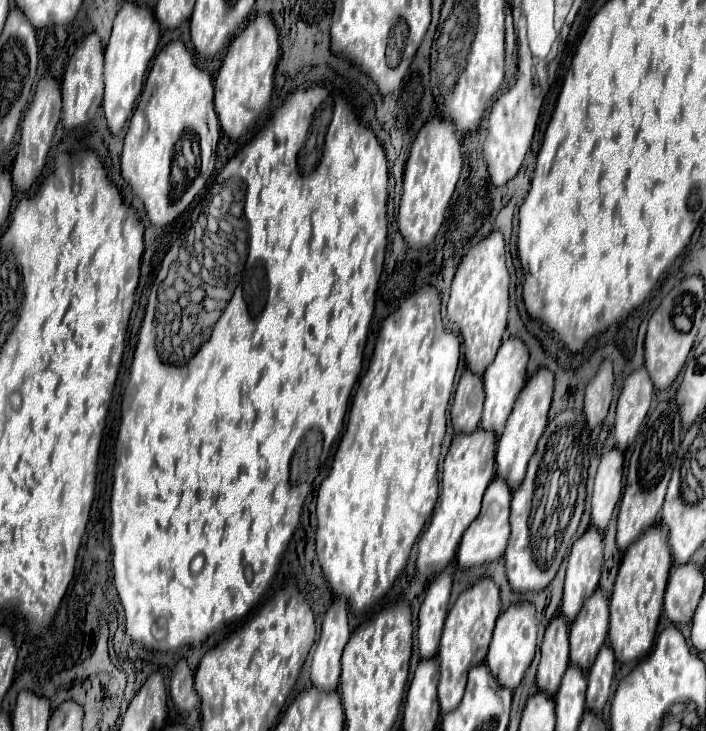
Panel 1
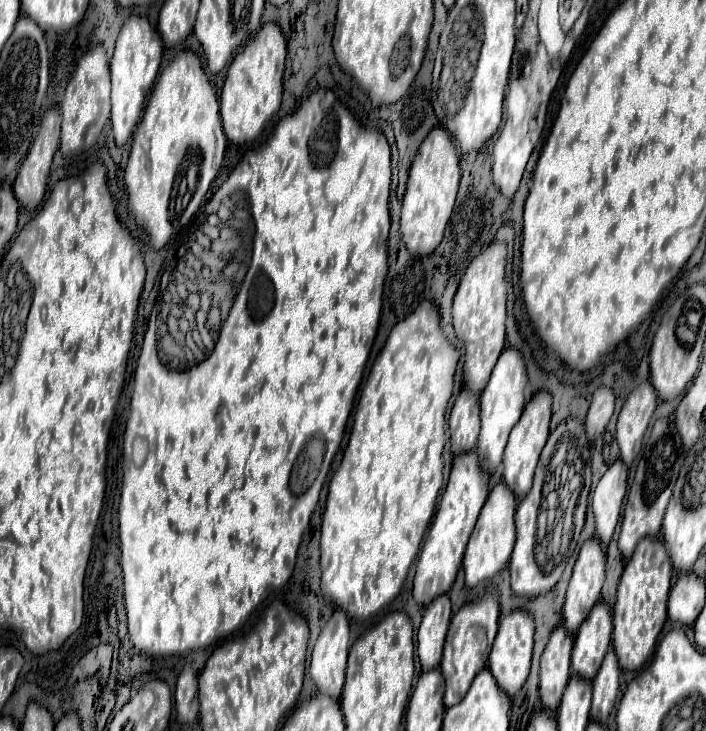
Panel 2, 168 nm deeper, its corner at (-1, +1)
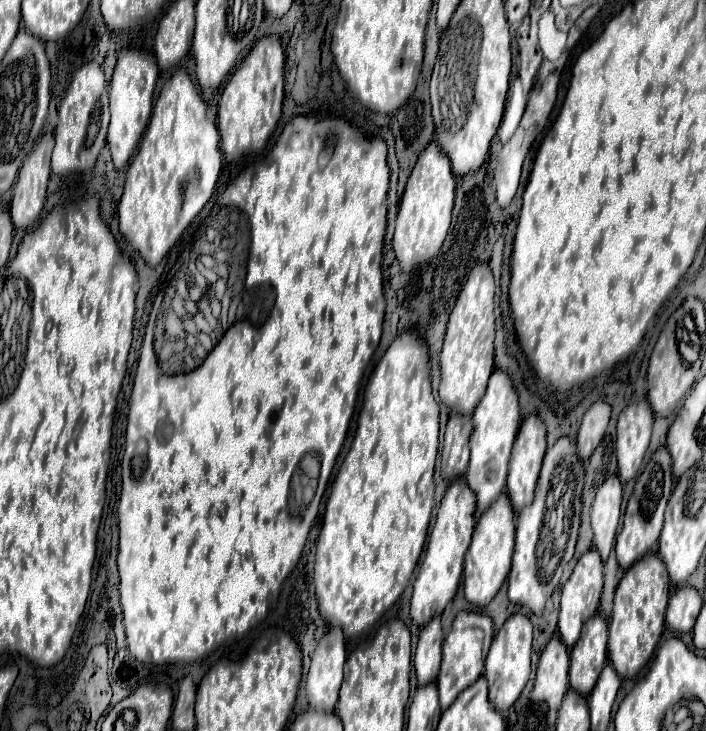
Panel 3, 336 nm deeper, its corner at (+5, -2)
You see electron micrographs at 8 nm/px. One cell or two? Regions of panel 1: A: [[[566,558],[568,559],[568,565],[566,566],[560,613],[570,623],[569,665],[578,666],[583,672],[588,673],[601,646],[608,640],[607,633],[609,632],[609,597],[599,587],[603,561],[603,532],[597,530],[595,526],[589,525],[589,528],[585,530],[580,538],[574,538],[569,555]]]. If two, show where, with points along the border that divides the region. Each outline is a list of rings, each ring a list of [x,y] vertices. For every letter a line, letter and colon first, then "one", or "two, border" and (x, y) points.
A: two, border (599, 587), (582, 603), (581, 608), (570, 624)

